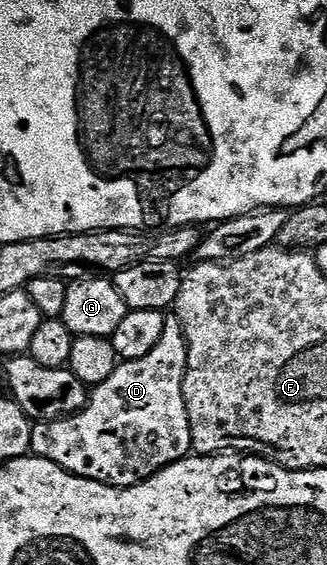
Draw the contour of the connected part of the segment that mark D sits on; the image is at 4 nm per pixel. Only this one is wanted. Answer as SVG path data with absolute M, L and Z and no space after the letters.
M166 315L164 333L148 357L119 362L117 369L99 387L89 392L86 407L67 419L34 423L30 429L30 451L76 477L100 481L109 487L134 487L160 469L191 454L190 422L182 386L188 365L188 345L177 315Z

